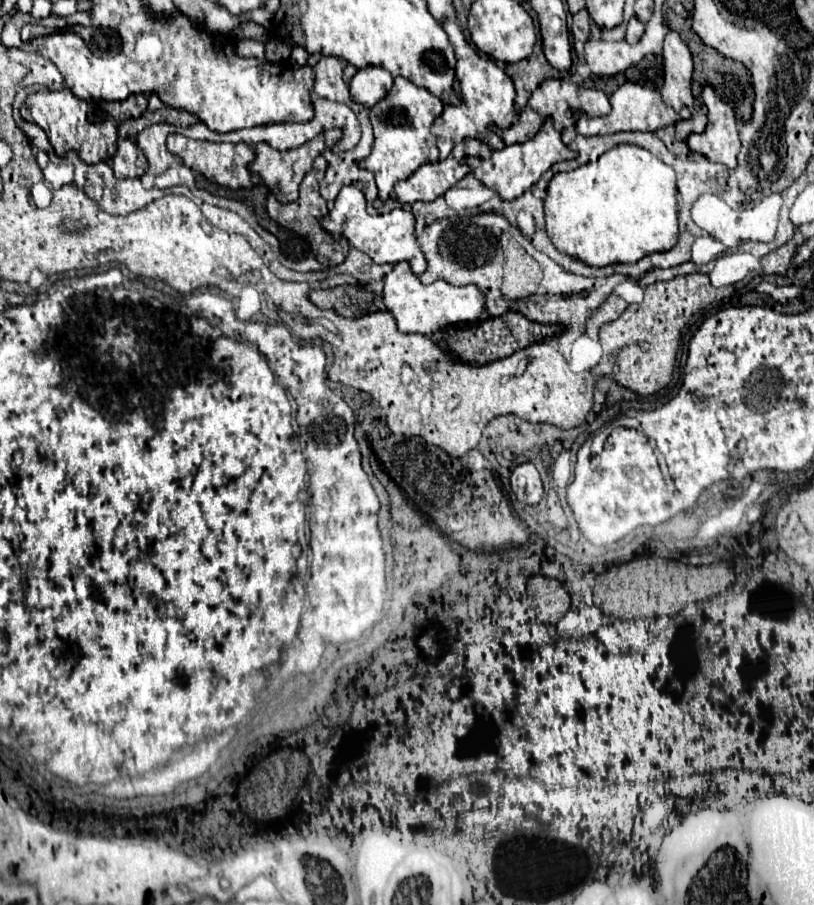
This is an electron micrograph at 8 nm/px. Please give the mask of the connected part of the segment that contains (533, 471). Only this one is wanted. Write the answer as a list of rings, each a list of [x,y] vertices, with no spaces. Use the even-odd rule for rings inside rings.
[[[522,463],[512,471],[510,487],[518,497],[518,501],[526,505],[536,505],[544,495],[540,473],[532,463]]]

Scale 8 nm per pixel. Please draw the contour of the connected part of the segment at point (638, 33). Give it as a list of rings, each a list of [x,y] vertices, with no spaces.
[[[632,17],[628,23],[628,29],[626,29],[626,41],[636,43],[642,37],[642,33],[644,33],[644,23],[640,23],[636,17]]]

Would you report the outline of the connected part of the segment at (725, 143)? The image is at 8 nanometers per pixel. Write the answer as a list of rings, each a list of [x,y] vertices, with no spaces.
[[[704,87],[702,101],[708,107],[708,125],[702,135],[688,137],[688,147],[692,153],[702,153],[710,161],[734,169],[736,155],[742,147],[736,131],[734,111],[716,97],[712,87]]]

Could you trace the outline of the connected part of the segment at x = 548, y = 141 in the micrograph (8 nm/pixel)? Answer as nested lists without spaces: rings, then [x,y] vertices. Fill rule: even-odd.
[[[546,119],[544,125],[540,127],[540,131],[530,141],[508,145],[500,151],[494,151],[492,157],[486,161],[478,159],[478,157],[470,157],[468,165],[472,167],[472,173],[476,175],[478,181],[482,181],[486,187],[496,191],[500,195],[500,199],[512,201],[512,199],[520,197],[526,189],[530,189],[542,177],[542,173],[546,173],[554,163],[560,163],[566,159],[576,159],[576,153],[570,151],[562,143],[560,133],[554,129],[552,121]]]

